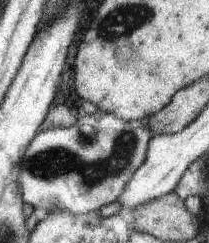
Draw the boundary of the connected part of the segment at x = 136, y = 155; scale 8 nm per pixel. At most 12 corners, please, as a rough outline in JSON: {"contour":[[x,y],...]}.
{"contour":[[85,115],[23,151],[34,211],[97,212],[123,193],[152,137]]}

